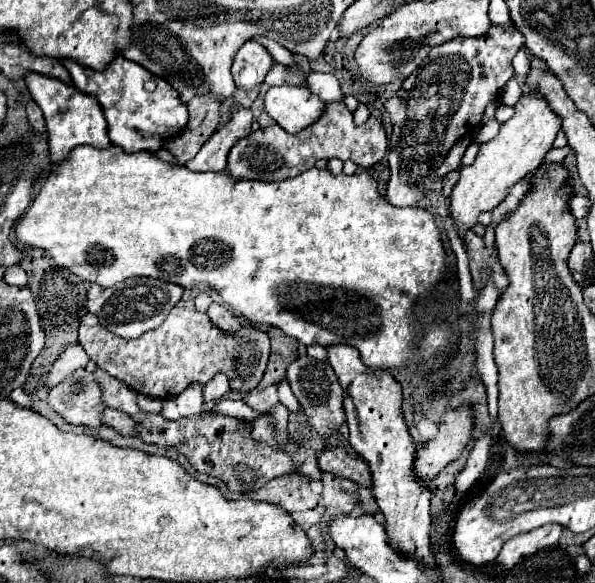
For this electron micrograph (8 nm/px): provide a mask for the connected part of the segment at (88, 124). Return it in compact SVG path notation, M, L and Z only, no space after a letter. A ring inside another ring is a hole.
M27 74L25 82L27 82L27 88L29 88L33 100L39 104L39 108L45 114L51 164L59 164L59 162L67 160L71 150L81 144L89 144L93 148L109 148L111 146L103 110L99 108L99 102L93 96L79 92L75 86L67 86L55 78L45 78L39 74Z

